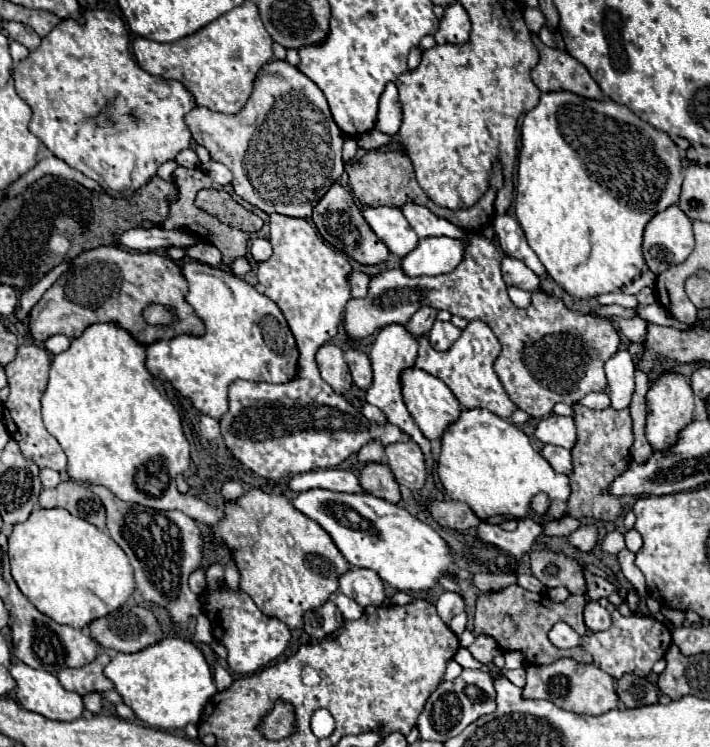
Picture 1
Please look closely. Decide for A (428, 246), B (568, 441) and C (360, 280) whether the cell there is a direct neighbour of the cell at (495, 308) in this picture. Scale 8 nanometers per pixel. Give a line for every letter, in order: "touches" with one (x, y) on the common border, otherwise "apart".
A: touches (436, 274)
B: touches (544, 416)
C: touches (367, 292)

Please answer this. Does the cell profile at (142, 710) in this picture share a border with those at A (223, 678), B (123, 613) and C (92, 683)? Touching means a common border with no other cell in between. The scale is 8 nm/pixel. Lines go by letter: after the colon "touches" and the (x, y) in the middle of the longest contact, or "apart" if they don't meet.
A: touches (213, 680)
B: touches (141, 649)
C: touches (106, 676)

